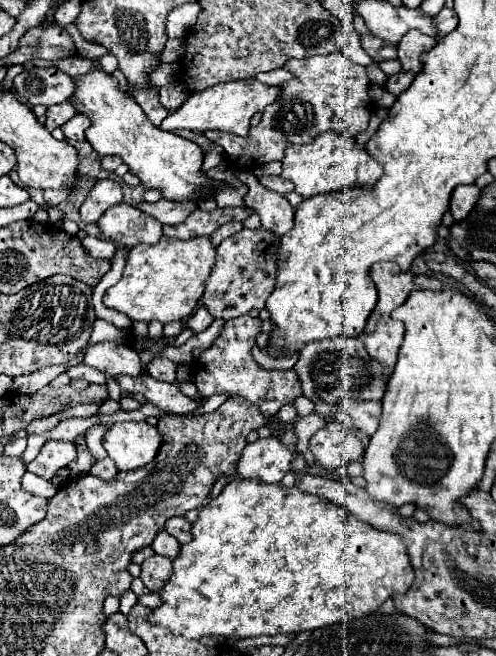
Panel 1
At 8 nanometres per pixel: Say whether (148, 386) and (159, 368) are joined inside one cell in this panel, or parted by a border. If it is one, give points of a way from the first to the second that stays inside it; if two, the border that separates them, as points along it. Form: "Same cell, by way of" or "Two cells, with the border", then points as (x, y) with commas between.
Two cells, with the border (147, 374), (150, 374), (152, 377), (154, 377), (154, 379), (158, 379), (158, 381), (165, 381), (166, 383), (176, 384)

